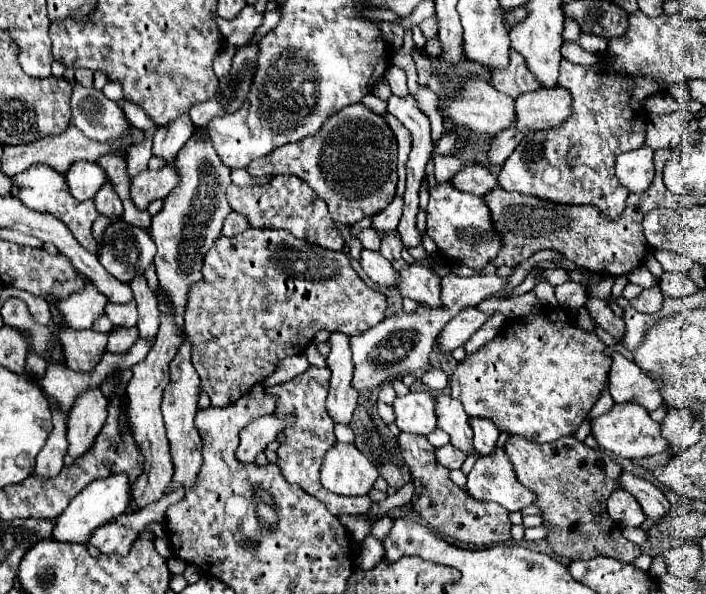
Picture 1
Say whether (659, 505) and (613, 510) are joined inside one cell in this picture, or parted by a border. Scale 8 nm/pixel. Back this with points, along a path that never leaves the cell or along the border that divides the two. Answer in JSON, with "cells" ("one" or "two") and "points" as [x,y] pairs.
{"cells":"two","points":[[617,489],[624,489],[632,494],[640,503],[640,506],[642,506],[642,510],[647,517]]}

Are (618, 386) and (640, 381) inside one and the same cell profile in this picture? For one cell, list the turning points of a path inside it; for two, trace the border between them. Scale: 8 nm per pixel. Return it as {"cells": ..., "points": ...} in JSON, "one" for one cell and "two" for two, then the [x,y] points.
{"cells":"one","points":[[626,381]]}

